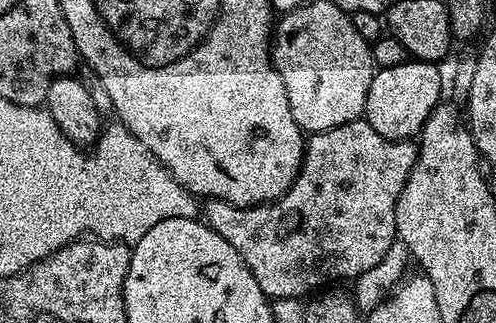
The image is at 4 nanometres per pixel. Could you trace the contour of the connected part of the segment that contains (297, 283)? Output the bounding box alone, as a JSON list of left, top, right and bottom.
[203,117,417,300]

